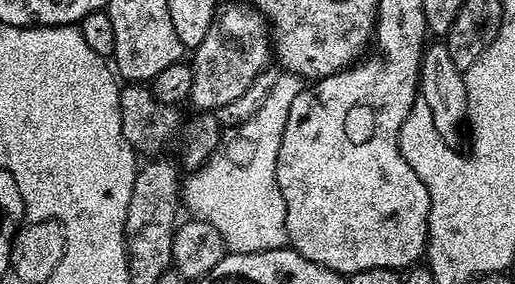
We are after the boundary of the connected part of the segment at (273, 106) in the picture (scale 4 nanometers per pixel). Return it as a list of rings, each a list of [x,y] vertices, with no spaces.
[[[287,72],[281,73],[276,79],[274,88],[270,88],[270,92],[266,96],[266,100],[262,104],[262,108],[258,108],[258,112],[254,112],[254,116],[250,116],[250,120],[246,120],[241,126],[235,127],[231,131],[232,134],[221,141],[217,150],[208,158],[205,166],[201,166],[199,170],[191,171],[187,175],[186,181],[182,186],[182,194],[186,199],[186,210],[188,206],[188,214],[193,218],[201,218],[210,224],[214,224],[214,228],[218,228],[218,232],[222,232],[222,240],[225,247],[234,254],[253,254],[254,252],[262,252],[263,250],[283,250],[289,245],[288,233],[286,232],[286,200],[282,200],[282,192],[278,188],[278,180],[276,179],[276,161],[278,160],[278,148],[282,140],[282,132],[286,128],[286,116],[290,116],[290,104],[294,104],[294,96],[298,96],[298,92],[302,92],[306,85],[305,79],[299,78],[296,74]]]

